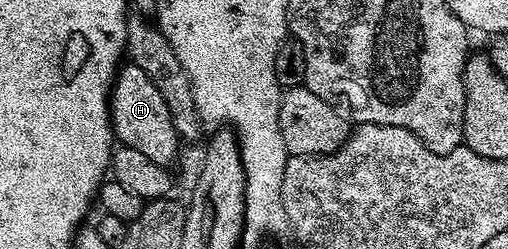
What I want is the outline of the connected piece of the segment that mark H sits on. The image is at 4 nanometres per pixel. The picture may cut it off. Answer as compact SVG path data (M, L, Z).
M126 62L119 67L108 97L110 101L110 126L119 145L140 150L152 162L163 166L178 156L180 141L176 134L176 126L172 126L172 114L168 114L168 102L160 95L160 90L140 70L140 66Z

